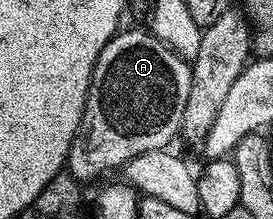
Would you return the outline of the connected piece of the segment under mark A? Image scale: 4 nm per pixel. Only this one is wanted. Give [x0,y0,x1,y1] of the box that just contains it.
[65,31,191,182]

